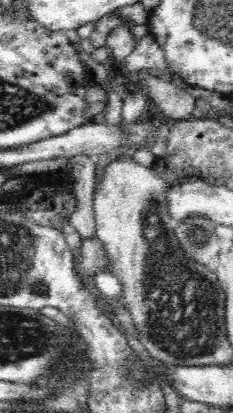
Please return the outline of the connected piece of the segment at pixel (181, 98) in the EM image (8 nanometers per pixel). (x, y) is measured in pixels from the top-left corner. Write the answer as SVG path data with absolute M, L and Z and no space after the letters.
M151 74L139 83L142 91L151 98L167 121L188 120L195 109L195 96L185 91L169 76Z

